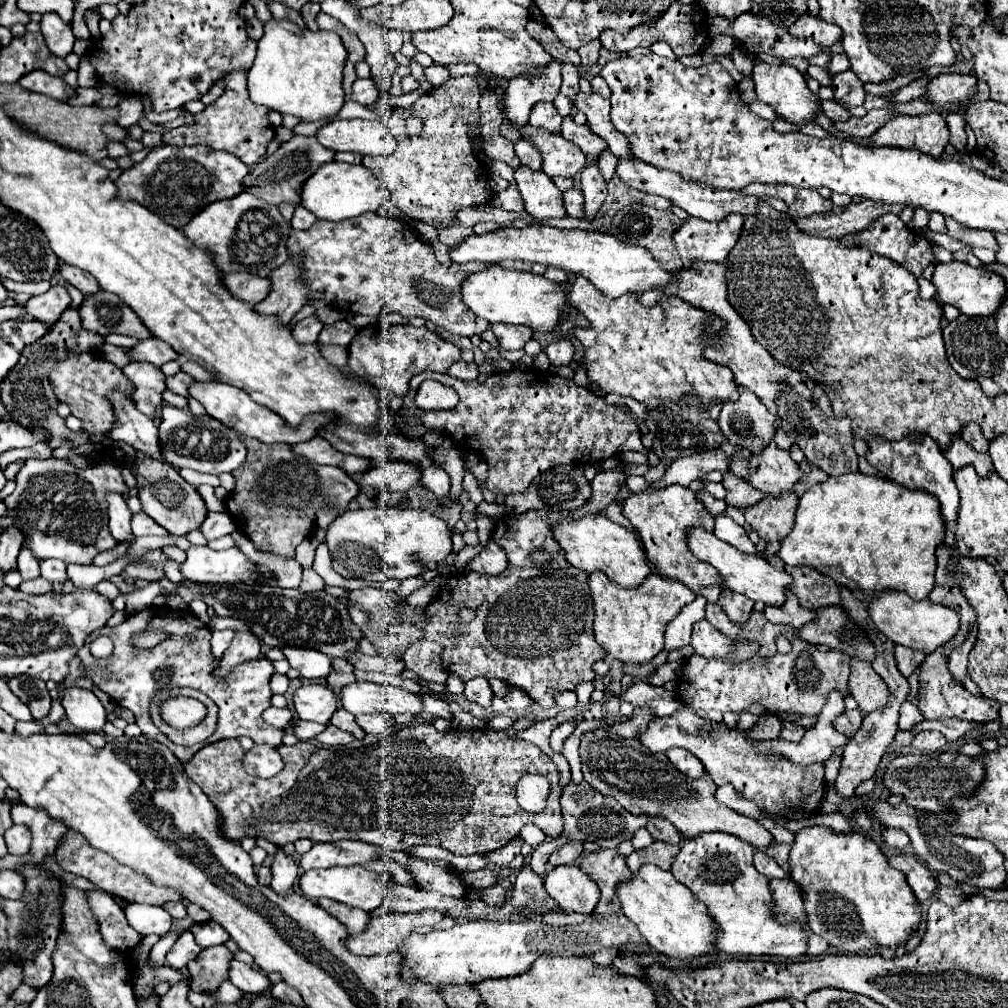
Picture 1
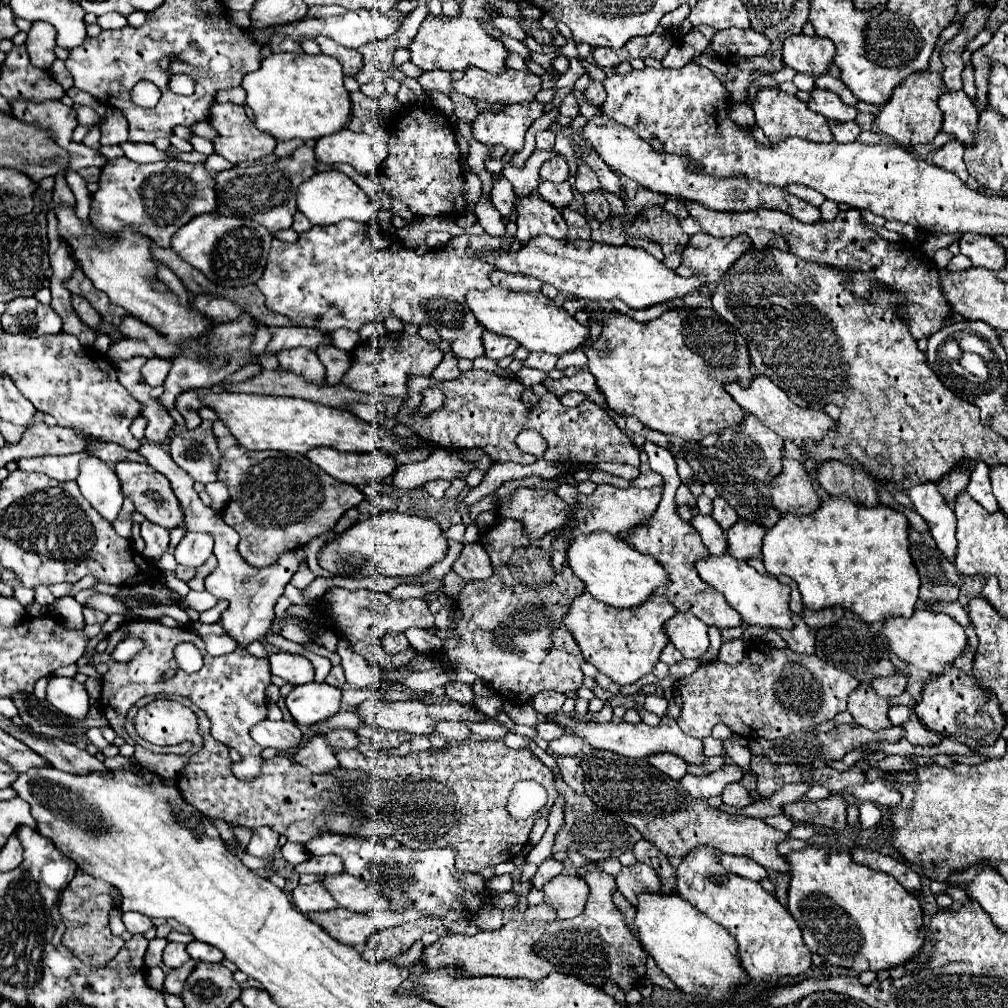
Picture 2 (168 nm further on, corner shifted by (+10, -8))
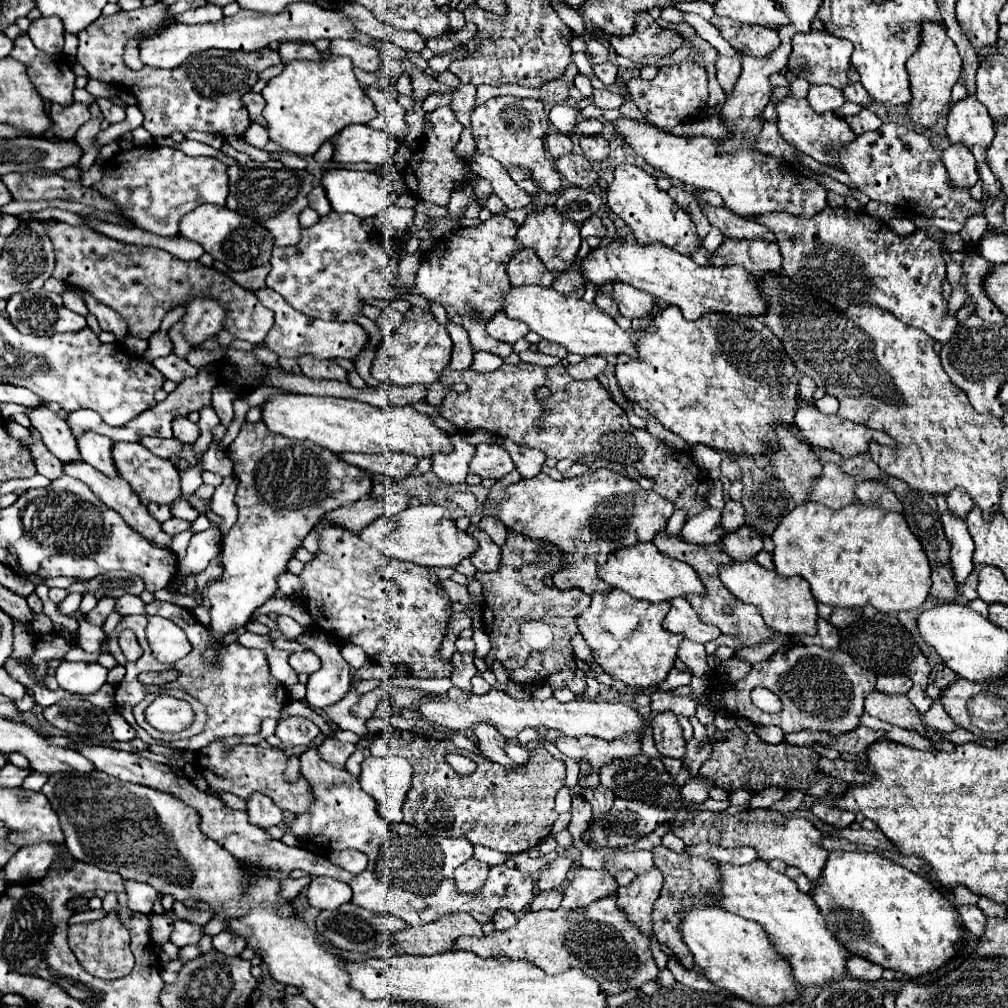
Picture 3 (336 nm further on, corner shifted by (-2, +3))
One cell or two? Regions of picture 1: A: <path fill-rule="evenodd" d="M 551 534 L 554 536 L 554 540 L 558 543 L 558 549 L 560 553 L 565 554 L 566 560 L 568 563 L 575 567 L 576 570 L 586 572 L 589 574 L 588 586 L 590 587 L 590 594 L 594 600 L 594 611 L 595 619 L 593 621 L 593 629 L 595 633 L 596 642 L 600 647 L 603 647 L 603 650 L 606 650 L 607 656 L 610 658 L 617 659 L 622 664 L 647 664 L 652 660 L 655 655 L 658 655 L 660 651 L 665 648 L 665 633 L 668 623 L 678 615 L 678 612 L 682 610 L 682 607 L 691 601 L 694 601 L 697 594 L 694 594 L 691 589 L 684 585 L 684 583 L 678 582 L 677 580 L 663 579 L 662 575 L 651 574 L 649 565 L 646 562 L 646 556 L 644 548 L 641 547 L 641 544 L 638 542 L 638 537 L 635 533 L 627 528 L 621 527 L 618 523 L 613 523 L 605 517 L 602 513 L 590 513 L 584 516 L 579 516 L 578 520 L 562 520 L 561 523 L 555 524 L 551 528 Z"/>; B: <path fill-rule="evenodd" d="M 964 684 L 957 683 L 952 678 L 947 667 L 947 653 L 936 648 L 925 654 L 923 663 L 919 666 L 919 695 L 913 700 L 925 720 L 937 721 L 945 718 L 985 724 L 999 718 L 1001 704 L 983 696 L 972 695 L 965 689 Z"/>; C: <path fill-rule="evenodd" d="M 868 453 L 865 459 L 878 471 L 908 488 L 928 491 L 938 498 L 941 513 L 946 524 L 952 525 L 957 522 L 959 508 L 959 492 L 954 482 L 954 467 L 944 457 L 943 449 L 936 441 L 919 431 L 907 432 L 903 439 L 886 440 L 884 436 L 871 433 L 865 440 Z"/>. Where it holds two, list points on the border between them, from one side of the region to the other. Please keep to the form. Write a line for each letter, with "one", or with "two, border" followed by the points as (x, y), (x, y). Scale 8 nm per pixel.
A: two, border (588, 573), (601, 570), (622, 586), (635, 586), (651, 574)
B: one
C: one

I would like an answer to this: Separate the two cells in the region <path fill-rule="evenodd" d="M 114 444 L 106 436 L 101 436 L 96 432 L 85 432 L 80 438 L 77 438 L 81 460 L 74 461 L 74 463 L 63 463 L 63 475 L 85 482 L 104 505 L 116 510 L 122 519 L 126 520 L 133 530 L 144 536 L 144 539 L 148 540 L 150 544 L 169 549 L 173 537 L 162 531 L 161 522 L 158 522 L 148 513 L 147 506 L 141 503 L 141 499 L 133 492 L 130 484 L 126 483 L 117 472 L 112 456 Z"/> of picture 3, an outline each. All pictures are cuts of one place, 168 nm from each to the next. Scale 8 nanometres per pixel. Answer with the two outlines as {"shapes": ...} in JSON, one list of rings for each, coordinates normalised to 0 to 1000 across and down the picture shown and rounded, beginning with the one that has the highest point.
{"shapes":[[[[84,429],[76,435],[80,456],[92,462],[94,466],[111,475],[118,475],[115,460],[111,452],[113,438],[95,429]]],[[[82,456],[73,457],[73,459],[63,459],[63,471],[84,478],[103,501],[115,506],[121,512],[121,515],[125,516],[132,526],[143,532],[143,535],[147,536],[149,540],[157,541],[158,544],[169,544],[172,533],[161,527],[160,518],[157,518],[147,509],[146,502],[140,499],[138,492],[132,488],[129,480],[125,479],[121,473],[118,473],[118,475],[107,474]]]]}

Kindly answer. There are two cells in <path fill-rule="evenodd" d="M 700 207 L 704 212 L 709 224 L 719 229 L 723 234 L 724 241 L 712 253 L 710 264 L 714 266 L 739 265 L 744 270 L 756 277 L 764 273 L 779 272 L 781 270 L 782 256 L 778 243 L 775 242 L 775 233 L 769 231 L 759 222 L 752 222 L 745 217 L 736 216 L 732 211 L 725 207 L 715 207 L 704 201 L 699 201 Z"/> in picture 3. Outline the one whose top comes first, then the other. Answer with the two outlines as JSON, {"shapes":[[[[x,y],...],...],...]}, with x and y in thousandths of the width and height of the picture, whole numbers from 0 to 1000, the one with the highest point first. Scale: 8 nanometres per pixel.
{"shapes":[[[[693,199],[703,222],[713,227],[714,231],[723,237],[756,237],[769,239],[769,231],[763,229],[753,220],[746,220],[739,215],[730,214],[719,205],[709,205],[698,199]]],[[[723,237],[718,239],[706,251],[704,262],[708,264],[733,263],[750,275],[758,271],[773,270],[776,254],[772,241],[756,237]]]]}

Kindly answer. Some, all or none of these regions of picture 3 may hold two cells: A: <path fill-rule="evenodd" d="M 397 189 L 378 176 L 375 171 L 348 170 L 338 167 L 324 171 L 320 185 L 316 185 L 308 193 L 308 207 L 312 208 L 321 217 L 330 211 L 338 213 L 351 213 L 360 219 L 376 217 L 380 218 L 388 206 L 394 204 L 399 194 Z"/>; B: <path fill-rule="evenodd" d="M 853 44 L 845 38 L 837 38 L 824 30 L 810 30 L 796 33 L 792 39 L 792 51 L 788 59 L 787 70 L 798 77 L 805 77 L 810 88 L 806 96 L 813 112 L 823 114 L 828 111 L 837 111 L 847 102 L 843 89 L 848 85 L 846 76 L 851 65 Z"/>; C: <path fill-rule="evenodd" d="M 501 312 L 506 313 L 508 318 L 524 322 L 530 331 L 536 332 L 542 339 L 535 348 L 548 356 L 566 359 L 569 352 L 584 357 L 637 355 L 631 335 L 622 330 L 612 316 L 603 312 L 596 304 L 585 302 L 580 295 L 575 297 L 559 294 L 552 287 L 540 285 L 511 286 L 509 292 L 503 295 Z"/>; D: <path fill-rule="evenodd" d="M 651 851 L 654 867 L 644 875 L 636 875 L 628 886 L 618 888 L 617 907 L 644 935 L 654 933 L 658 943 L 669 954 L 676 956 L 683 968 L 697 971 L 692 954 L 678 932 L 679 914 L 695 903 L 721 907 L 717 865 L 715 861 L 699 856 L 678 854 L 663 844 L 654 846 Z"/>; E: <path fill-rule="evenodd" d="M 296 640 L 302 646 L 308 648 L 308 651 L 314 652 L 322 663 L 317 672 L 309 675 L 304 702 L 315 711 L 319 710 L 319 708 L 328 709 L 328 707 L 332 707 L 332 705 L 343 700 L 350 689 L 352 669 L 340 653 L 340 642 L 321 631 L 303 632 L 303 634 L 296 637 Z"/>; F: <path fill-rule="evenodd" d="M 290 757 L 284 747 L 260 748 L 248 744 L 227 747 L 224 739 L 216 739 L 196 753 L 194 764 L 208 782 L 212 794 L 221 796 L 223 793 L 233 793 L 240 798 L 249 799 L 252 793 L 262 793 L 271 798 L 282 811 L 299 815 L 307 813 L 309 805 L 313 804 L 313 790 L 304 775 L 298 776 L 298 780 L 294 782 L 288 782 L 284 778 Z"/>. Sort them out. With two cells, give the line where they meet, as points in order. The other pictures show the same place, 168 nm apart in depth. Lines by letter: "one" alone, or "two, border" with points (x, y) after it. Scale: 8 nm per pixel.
A: two, border (320, 184), (327, 197), (332, 210)
B: two, border (811, 84), (827, 83), (842, 89)
C: two, border (542, 339), (558, 343), (568, 352)
D: two, border (654, 867), (663, 876), (663, 882), (659, 895), (652, 904), (650, 914), (653, 932)
E: one
F: one

